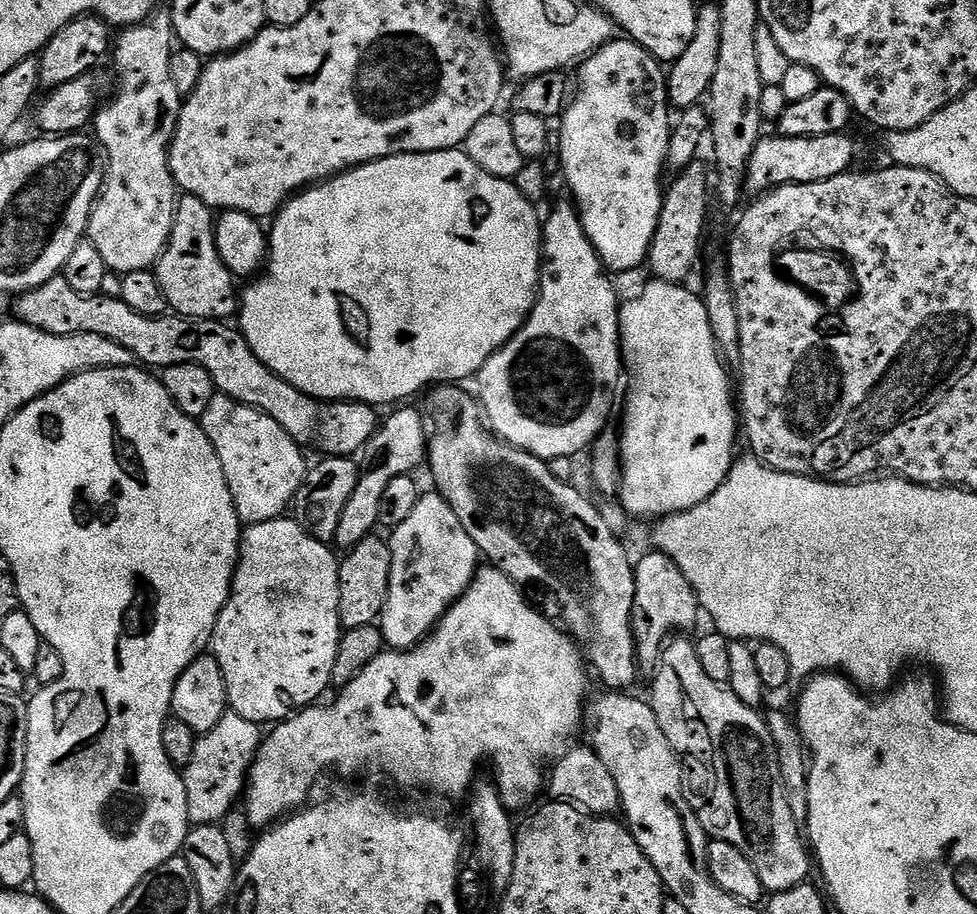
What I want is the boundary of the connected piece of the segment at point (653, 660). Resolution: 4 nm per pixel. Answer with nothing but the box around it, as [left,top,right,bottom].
[631,551,702,671]

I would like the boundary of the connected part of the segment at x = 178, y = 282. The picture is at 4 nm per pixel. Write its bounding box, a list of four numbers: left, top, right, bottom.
[154,195,238,321]

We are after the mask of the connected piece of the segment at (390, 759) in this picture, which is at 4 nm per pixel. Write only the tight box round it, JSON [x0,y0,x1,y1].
[242,566,589,830]

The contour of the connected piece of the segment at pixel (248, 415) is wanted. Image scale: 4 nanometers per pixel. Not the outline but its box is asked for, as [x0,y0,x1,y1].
[198,394,306,525]

